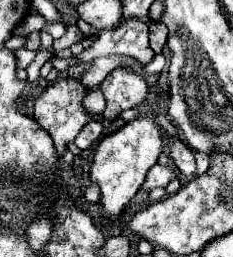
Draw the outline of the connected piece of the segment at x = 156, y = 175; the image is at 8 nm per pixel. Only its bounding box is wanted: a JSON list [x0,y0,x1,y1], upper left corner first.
[141,165,177,191]

